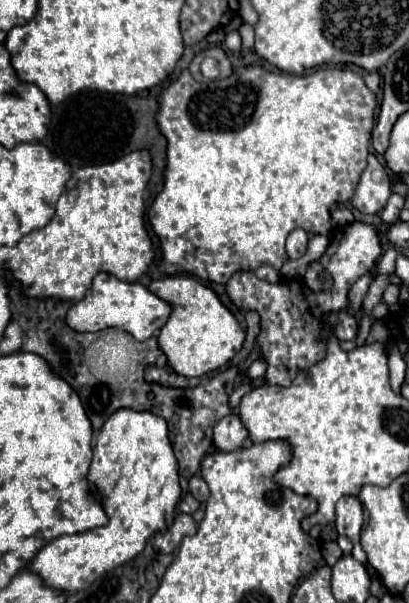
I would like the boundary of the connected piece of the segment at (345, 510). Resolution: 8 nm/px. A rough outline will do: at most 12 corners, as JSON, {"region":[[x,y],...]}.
{"region":[[357,497],[337,501],[337,531],[353,541],[351,555],[366,567],[359,545],[363,525]]}

